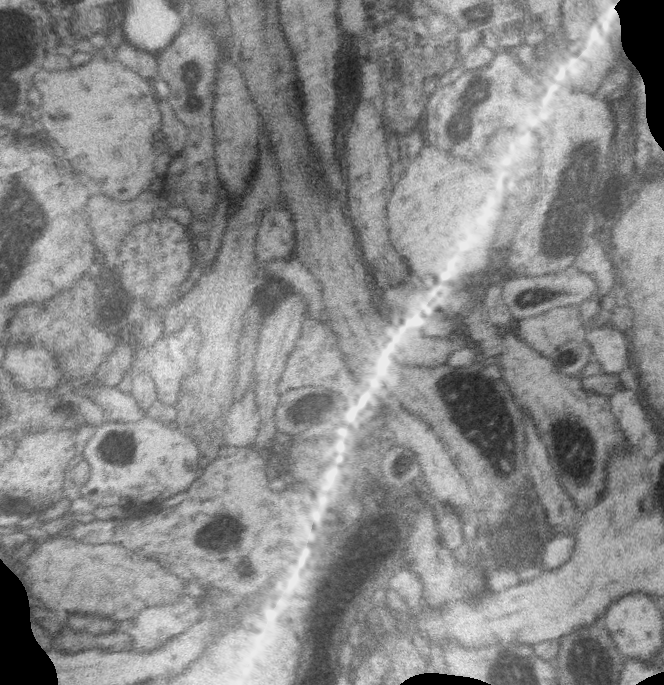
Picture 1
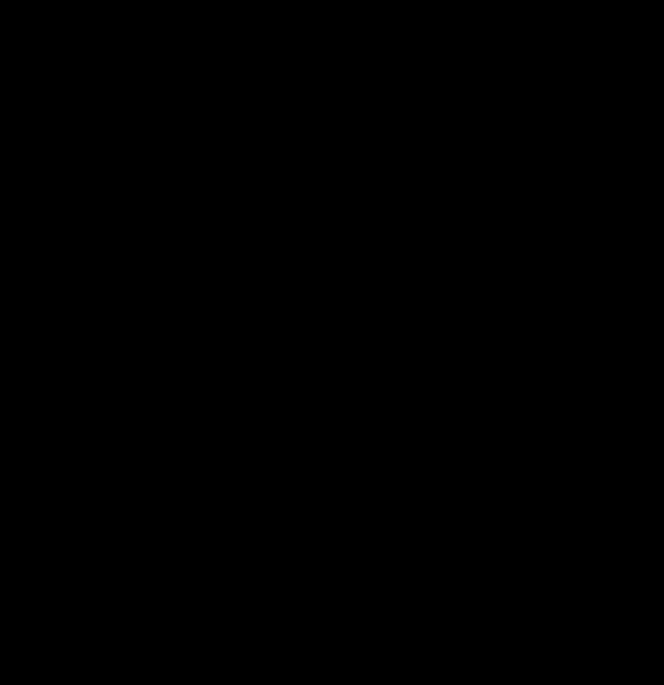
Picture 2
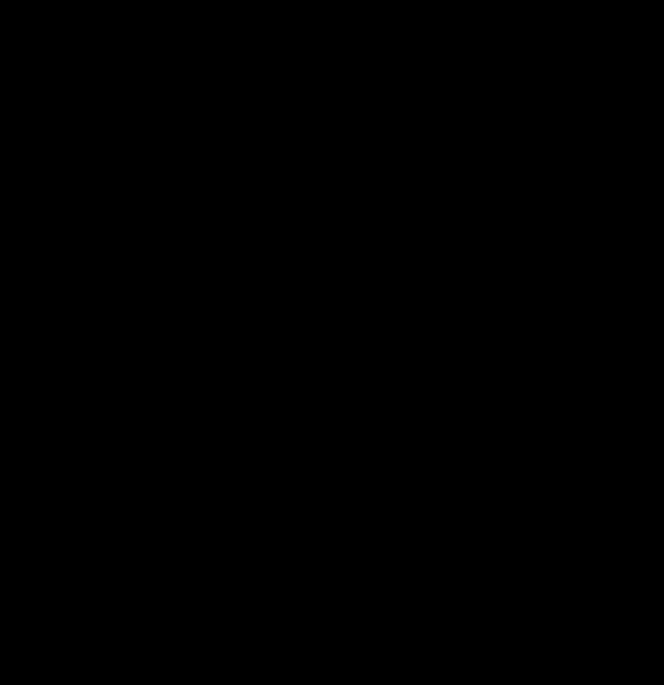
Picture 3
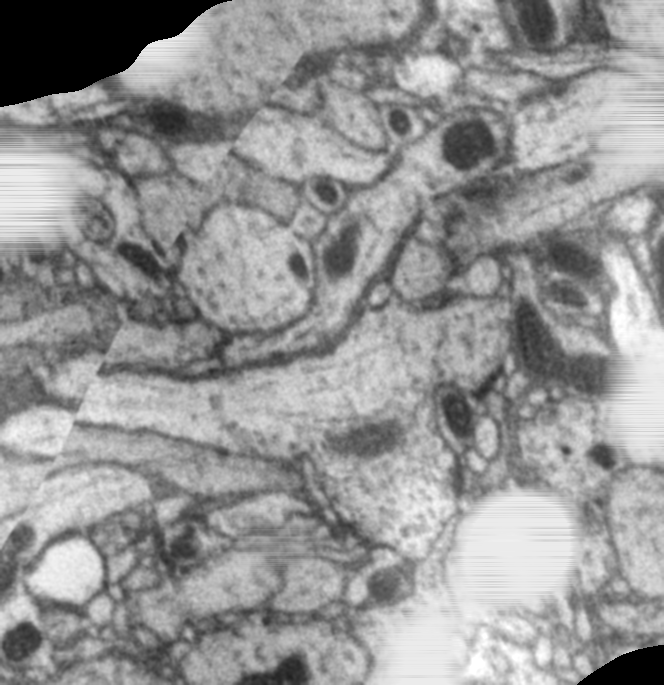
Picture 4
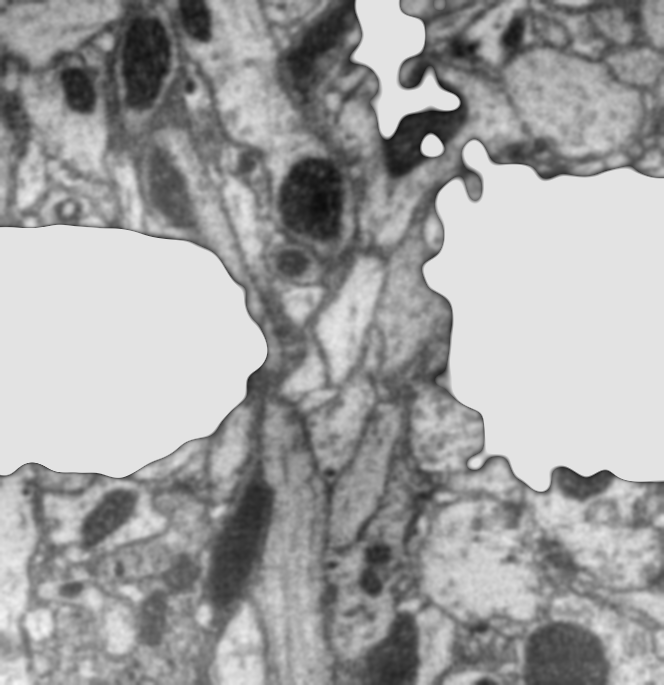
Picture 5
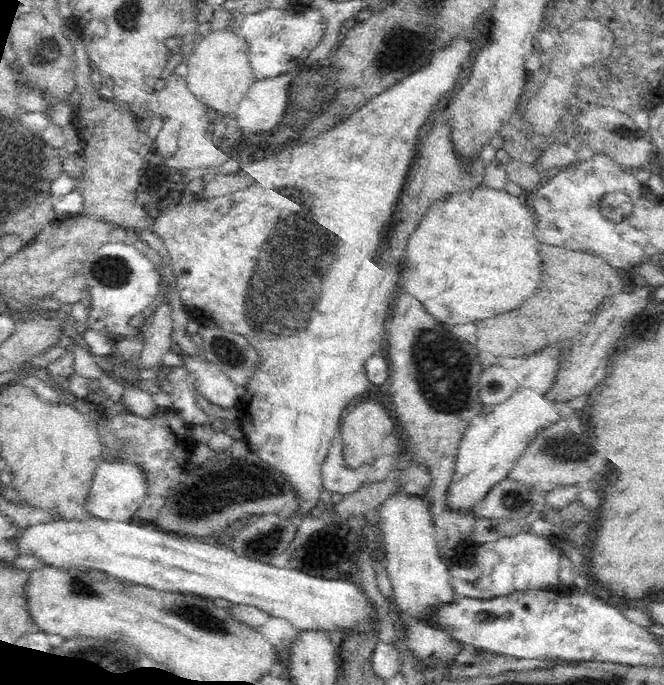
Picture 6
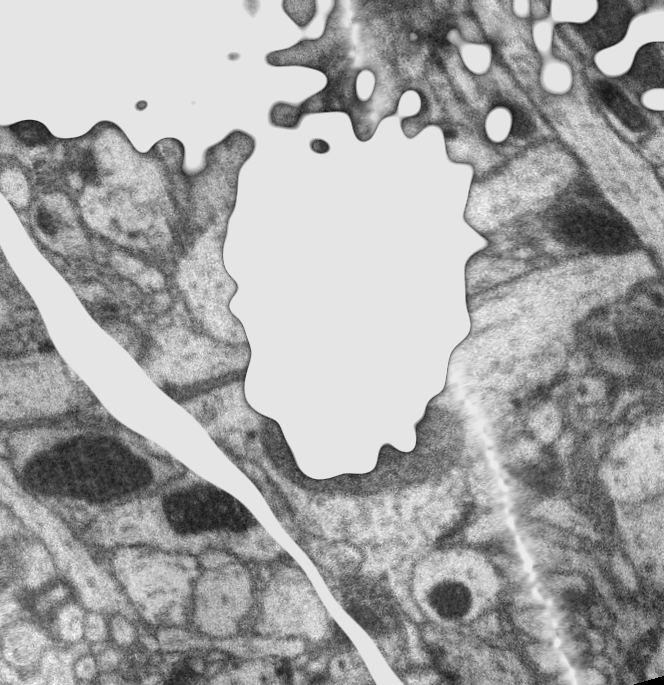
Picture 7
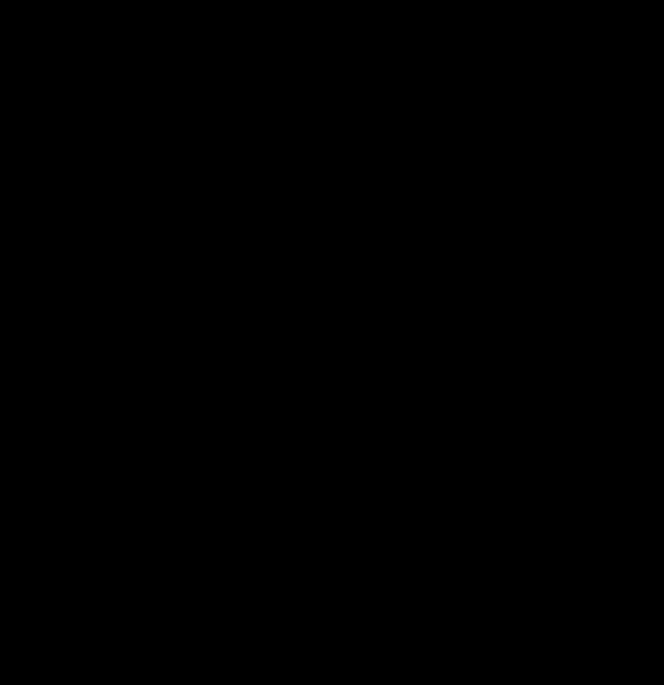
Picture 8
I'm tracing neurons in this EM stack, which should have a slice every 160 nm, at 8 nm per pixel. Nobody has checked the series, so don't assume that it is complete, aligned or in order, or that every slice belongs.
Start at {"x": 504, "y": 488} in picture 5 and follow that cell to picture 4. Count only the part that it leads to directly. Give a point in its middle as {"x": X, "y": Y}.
{"x": 314, "y": 584}

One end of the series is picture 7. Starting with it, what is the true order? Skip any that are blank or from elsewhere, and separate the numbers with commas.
7, 6, 4, 1, 5

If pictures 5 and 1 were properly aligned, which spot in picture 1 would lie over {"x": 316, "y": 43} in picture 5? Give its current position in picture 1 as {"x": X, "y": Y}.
{"x": 358, "y": 568}

